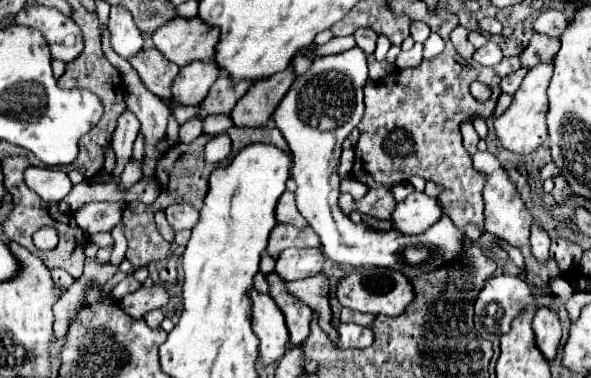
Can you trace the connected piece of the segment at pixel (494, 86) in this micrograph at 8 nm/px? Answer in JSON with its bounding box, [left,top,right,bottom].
[338,31,520,233]

